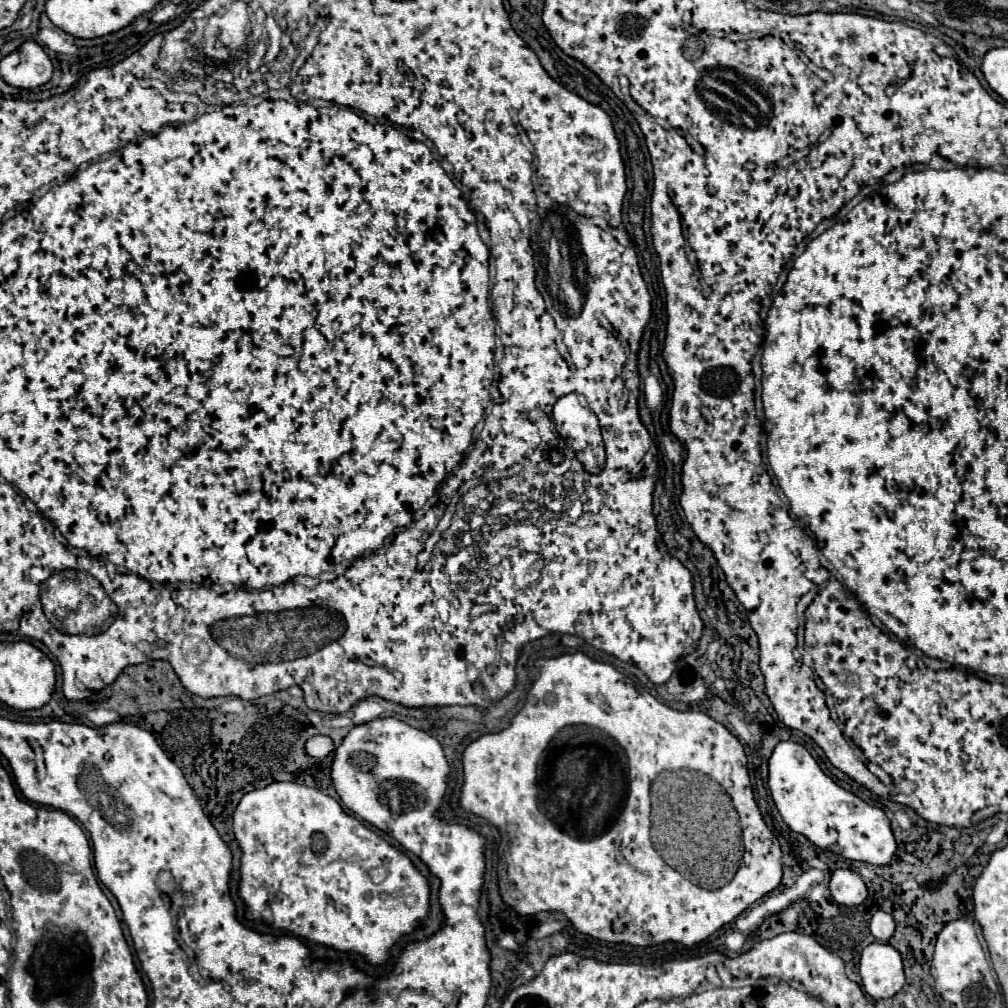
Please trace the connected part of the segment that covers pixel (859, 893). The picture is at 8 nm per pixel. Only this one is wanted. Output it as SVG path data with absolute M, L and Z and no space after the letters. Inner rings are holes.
M836 870L832 872L830 892L834 900L842 906L858 906L868 898L868 888L860 874L852 870Z

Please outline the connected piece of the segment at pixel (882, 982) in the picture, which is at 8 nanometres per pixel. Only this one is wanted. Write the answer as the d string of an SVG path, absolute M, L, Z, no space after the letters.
M872 942L860 956L864 992L872 998L892 998L906 982L900 952L884 942Z

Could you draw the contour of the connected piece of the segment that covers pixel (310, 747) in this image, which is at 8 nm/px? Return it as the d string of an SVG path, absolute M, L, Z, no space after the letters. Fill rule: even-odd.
M312 736L305 744L305 749L308 750L308 756L322 760L326 756L330 756L334 752L334 742L330 736Z

